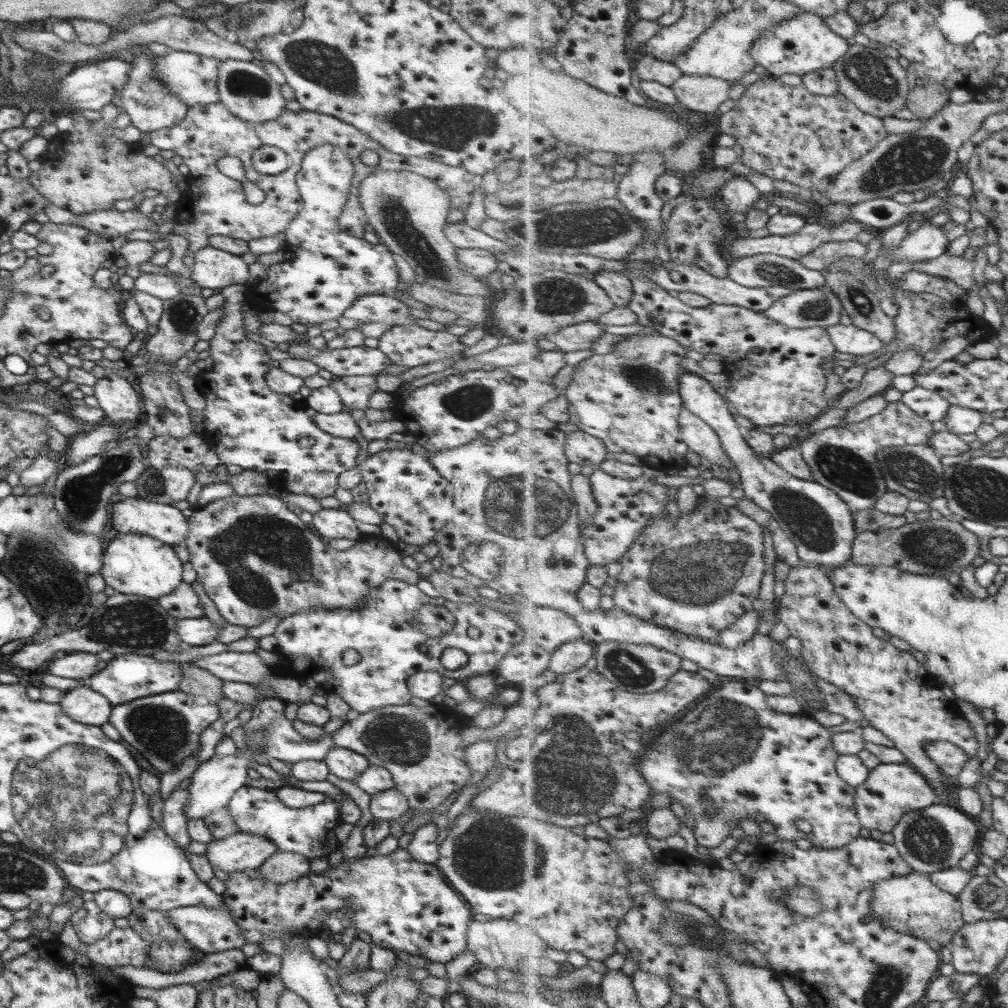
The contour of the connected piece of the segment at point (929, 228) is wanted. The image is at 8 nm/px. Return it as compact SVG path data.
M924 220L918 229L907 234L897 248L887 252L891 264L901 260L925 262L947 252L948 238L941 226Z

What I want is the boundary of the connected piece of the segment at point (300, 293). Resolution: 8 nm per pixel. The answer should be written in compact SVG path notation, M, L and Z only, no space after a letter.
M321 144L308 150L300 162L300 169L295 175L298 196L301 198L301 208L285 227L284 246L286 252L291 252L293 258L270 264L266 277L260 283L247 287L244 298L256 315L261 311L277 310L289 316L295 324L320 325L327 320L336 320L342 316L354 300L368 294L390 294L400 283L397 266L394 265L392 252L381 242L367 243L363 237L345 234L337 226L337 218L347 203L349 197L349 180L351 180L351 164L347 155L330 144Z

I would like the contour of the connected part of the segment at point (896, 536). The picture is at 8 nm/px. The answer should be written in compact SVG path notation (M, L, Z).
M918 516L917 521L905 524L901 528L887 528L877 532L858 532L853 544L851 562L861 566L887 565L904 572L931 576L931 560L933 574L949 579L949 574L961 574L969 569L982 552L979 538L973 532L963 528L960 519L941 517L939 520L928 516Z

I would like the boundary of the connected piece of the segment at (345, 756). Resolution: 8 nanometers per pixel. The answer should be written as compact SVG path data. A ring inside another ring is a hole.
M334 746L325 754L323 762L333 776L337 776L341 781L348 780L350 782L369 765L364 756L338 746Z

